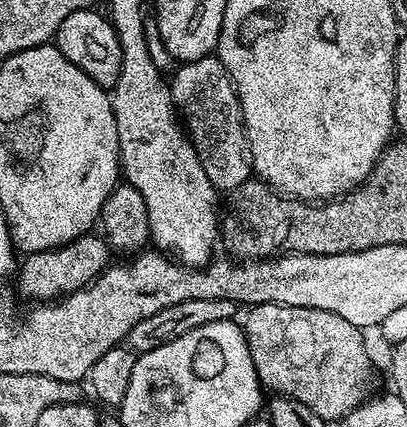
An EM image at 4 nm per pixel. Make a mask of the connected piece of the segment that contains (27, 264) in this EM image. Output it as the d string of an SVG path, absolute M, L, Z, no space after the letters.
M86 234L67 242L61 248L30 252L20 261L16 291L29 302L52 302L71 292L78 292L105 271L111 260L111 249L104 235Z

